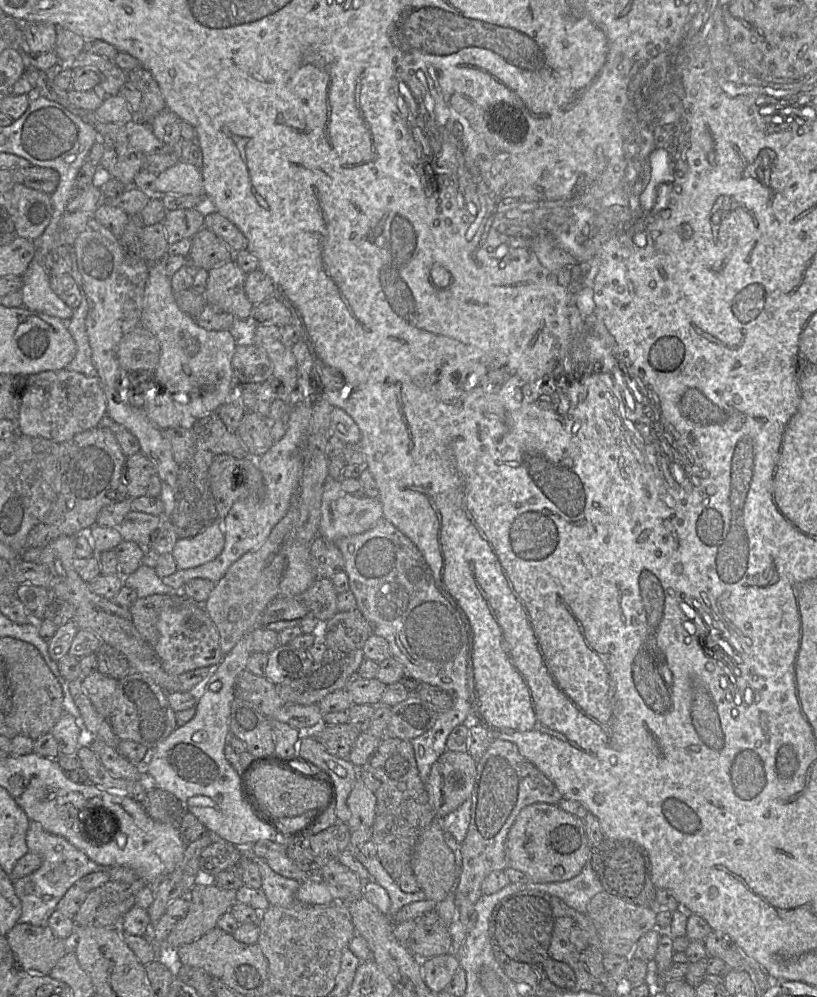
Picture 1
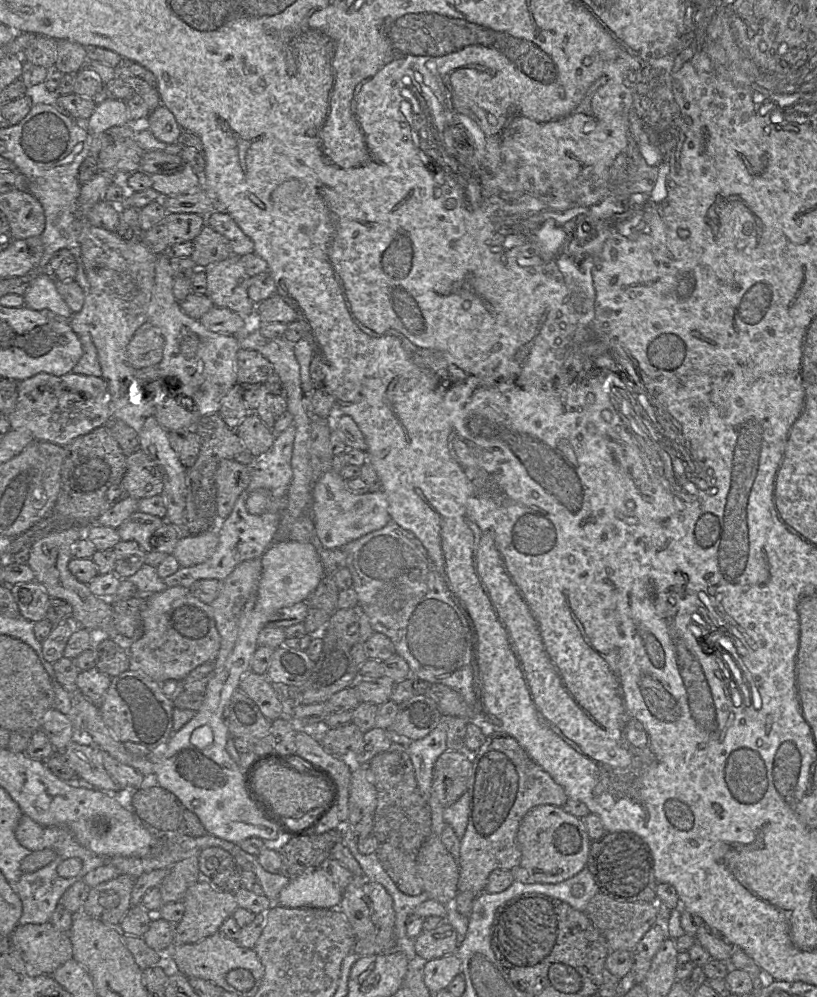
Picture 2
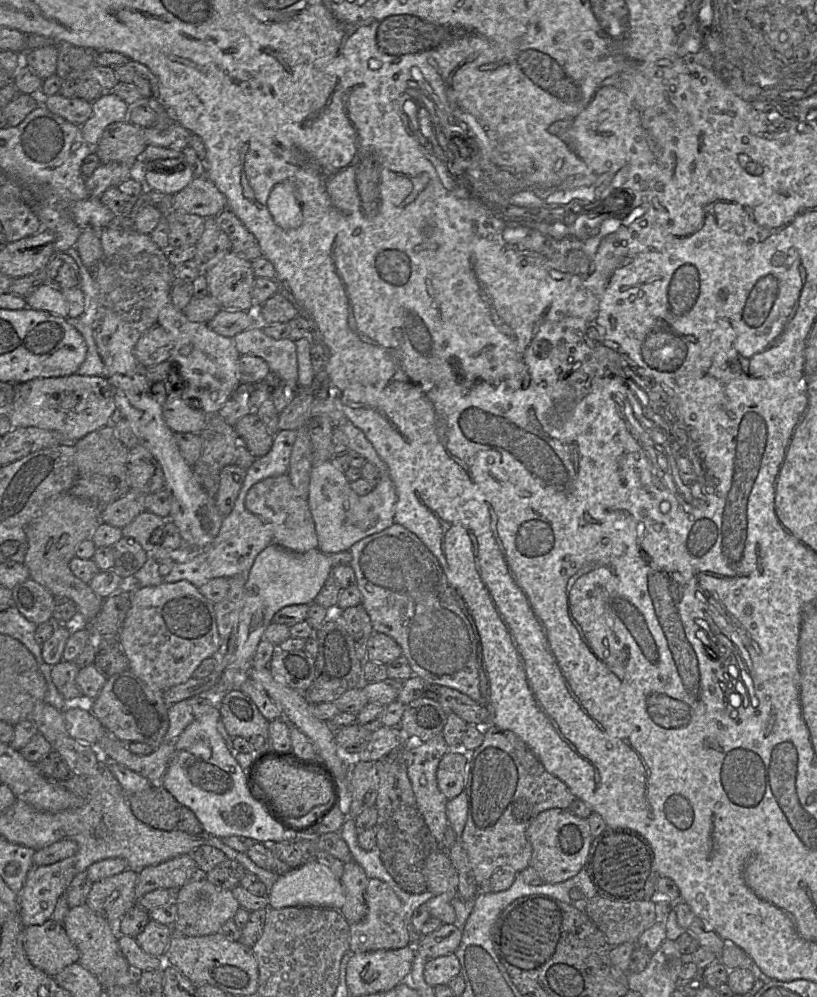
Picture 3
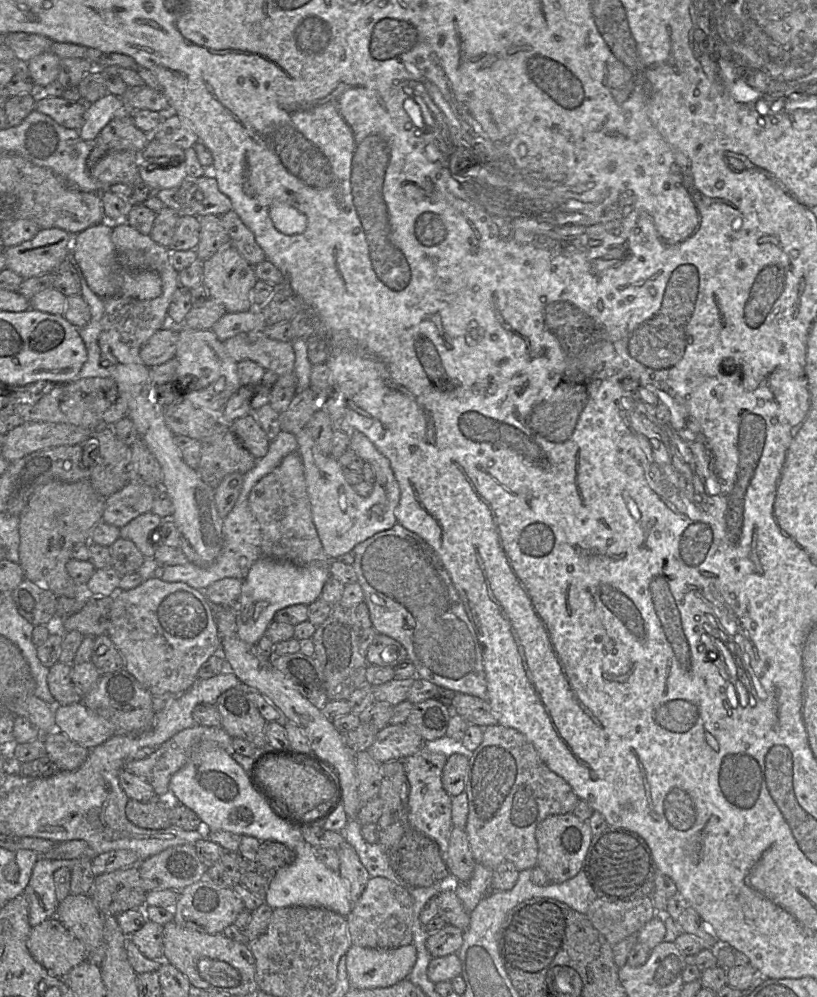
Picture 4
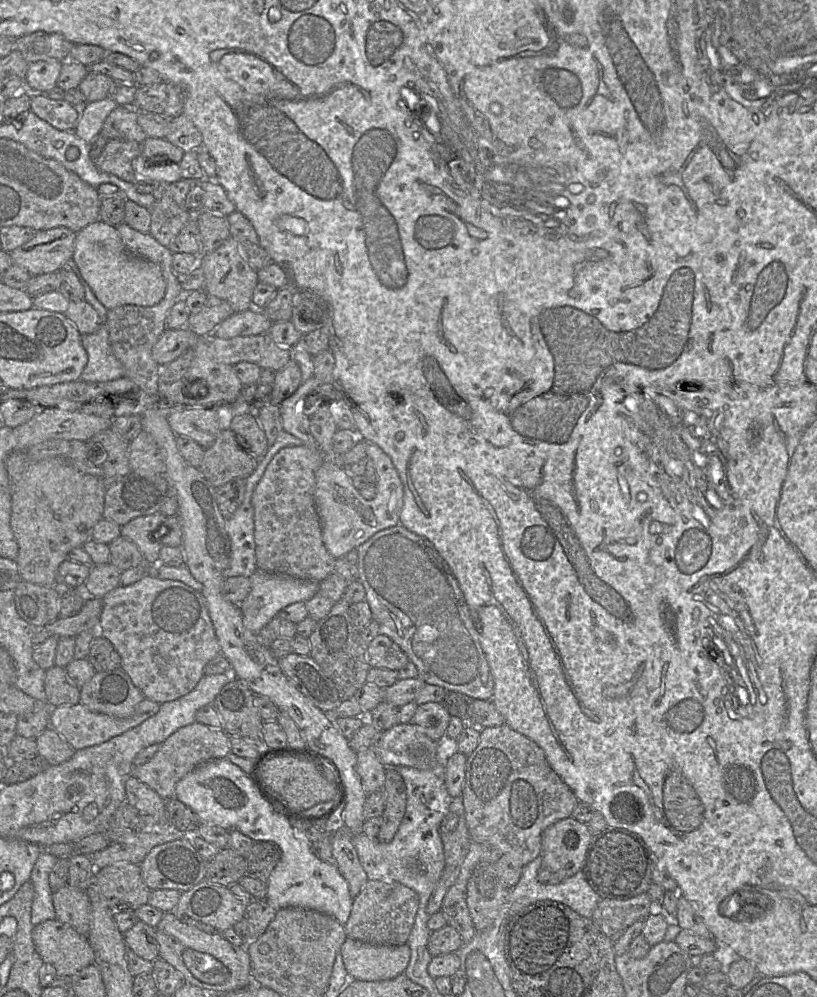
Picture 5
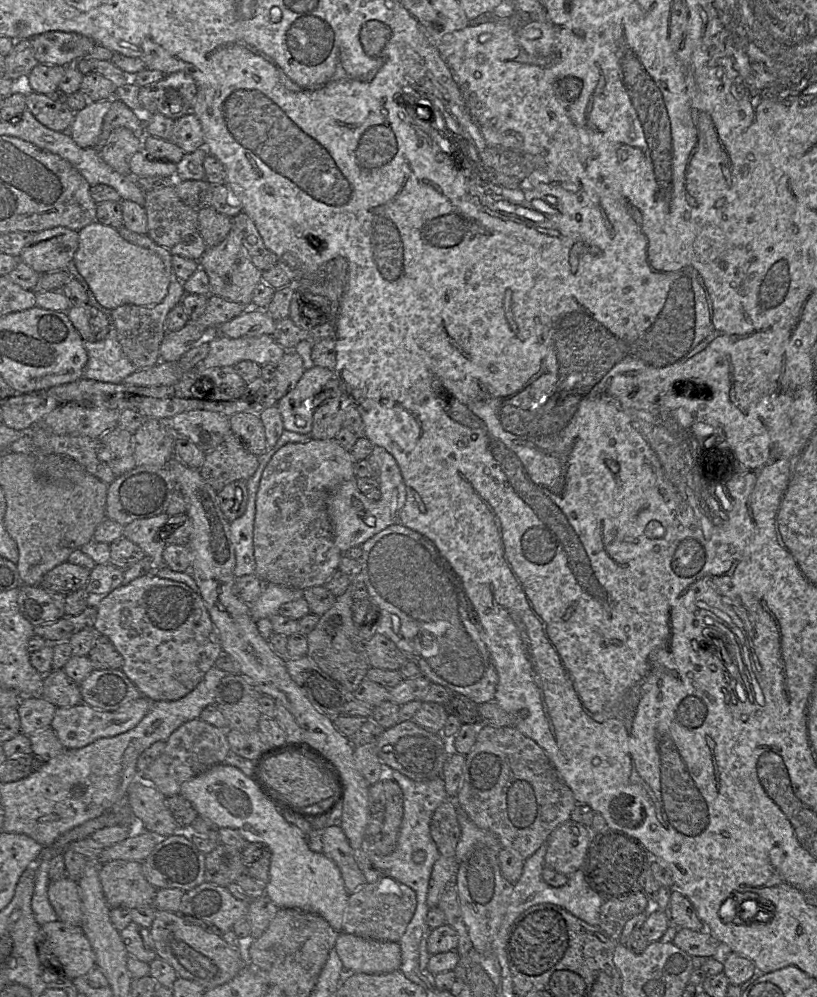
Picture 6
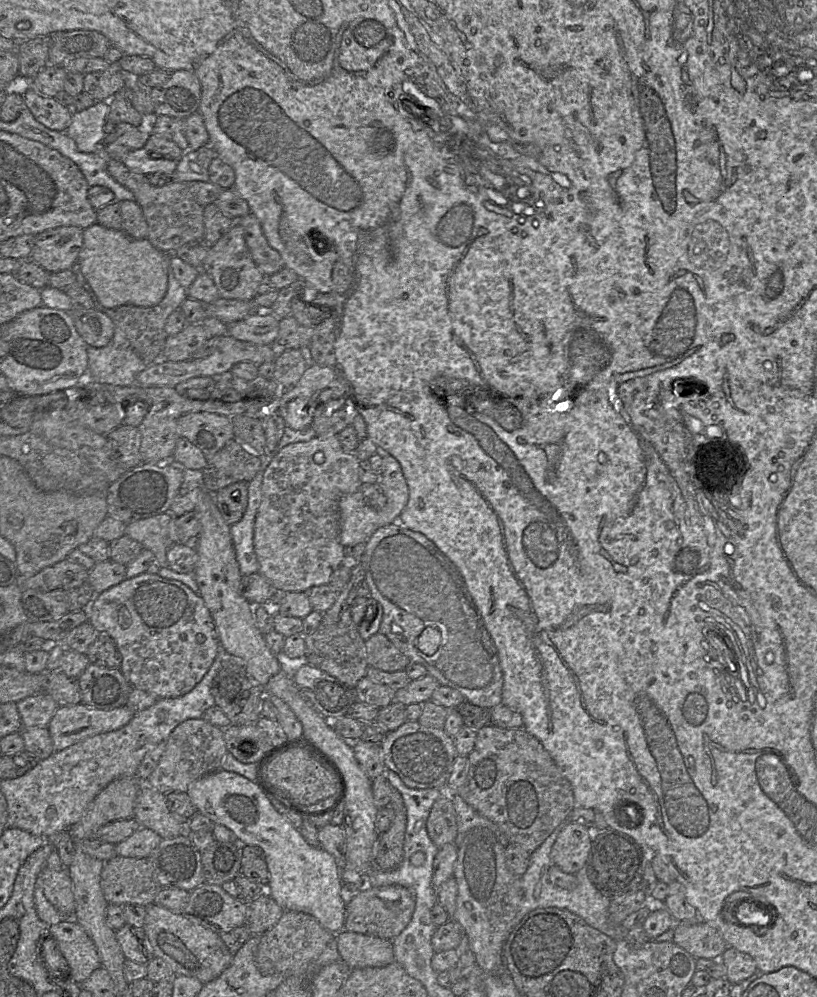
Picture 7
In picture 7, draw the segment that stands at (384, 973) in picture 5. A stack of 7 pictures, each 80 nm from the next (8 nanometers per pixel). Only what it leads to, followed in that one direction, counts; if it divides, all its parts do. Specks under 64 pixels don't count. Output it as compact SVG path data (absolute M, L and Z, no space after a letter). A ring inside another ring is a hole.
M342 930L335 935L340 961L349 969L382 967L395 961L392 941Z

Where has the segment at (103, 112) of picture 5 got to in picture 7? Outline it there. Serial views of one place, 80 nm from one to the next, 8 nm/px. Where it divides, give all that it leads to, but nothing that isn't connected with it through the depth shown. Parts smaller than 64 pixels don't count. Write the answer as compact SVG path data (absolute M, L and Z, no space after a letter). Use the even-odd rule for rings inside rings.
M99 101L83 111L73 112L65 133L74 140L80 152L103 152L108 114L109 101Z

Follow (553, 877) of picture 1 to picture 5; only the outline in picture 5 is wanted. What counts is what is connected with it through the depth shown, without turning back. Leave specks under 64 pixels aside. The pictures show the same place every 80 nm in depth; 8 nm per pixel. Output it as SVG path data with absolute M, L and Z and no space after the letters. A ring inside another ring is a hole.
M571 816L549 826L542 833L541 867L565 880L583 868L591 840L589 827Z

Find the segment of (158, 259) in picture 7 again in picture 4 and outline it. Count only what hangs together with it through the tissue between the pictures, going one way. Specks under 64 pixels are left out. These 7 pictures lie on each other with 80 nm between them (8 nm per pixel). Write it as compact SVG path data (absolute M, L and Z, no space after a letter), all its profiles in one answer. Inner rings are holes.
M103 221L73 237L71 252L80 266L89 288L101 298L128 296L139 300L151 300L162 293L162 281L154 271L132 272L117 261L116 250L111 239L113 223Z

